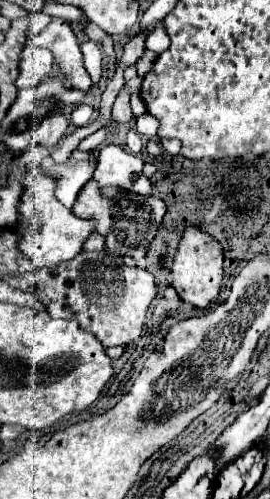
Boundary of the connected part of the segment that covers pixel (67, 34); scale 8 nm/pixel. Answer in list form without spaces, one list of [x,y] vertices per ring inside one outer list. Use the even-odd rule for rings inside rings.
[[[52,19],[52,23],[34,39],[38,47],[52,51],[54,61],[58,63],[64,81],[72,89],[88,91],[92,87],[90,75],[82,65],[82,53],[78,49],[78,39],[64,19]]]

